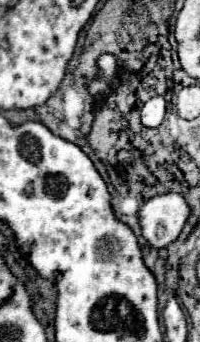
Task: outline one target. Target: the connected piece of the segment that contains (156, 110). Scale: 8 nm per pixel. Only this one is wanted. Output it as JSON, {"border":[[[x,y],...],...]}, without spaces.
{"border":[[[151,97],[143,109],[141,109],[141,123],[145,127],[159,127],[163,117],[165,117],[165,107],[167,107],[167,101],[163,97]]]}

